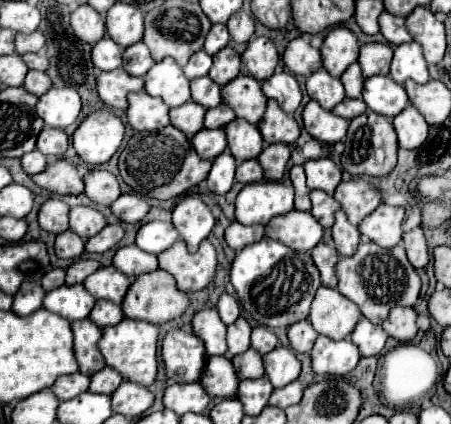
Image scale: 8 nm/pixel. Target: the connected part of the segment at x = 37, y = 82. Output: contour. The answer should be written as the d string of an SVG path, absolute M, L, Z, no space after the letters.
M28 70L28 74L26 74L26 80L24 80L24 88L28 90L28 92L32 92L34 96L42 96L44 92L48 92L48 88L52 86L52 82L50 82L50 78L48 78L48 74L46 72L38 72L38 70Z

